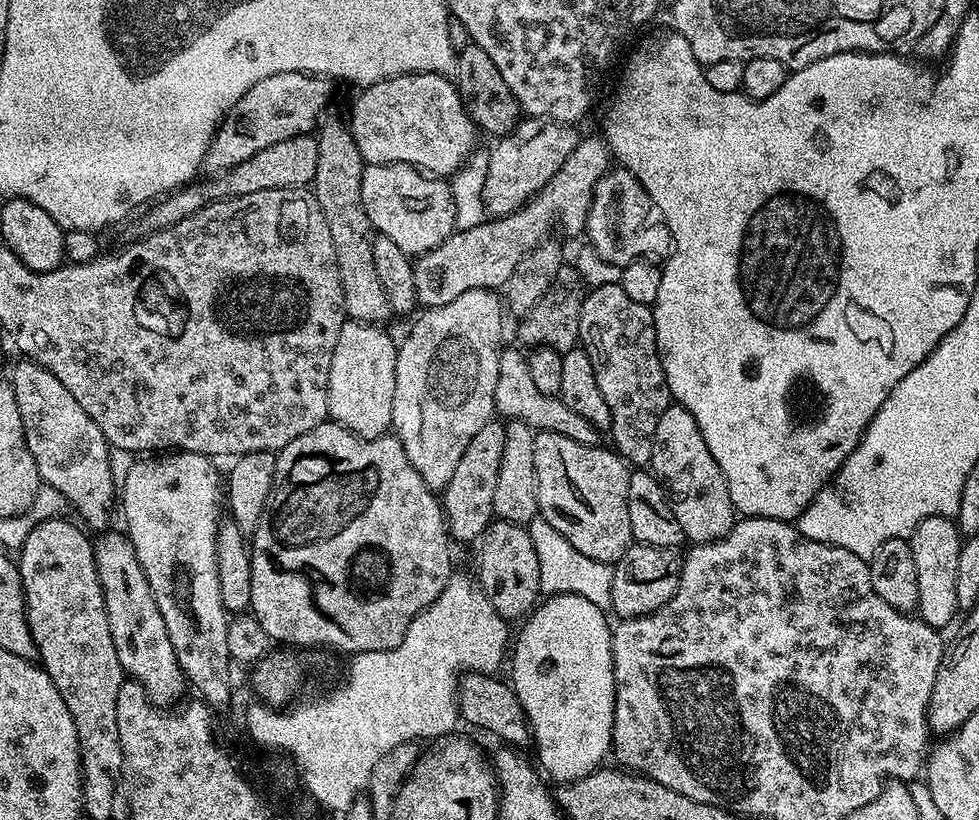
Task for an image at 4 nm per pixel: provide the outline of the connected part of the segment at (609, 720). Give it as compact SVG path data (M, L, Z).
M552 594L541 599L523 621L520 637L515 637L516 653L511 653L512 677L510 683L516 691L530 729L530 740L536 743L536 756L543 775L557 785L572 784L578 778L595 772L613 751L614 706L616 705L616 679L612 657L612 629L605 609L594 606L578 594Z

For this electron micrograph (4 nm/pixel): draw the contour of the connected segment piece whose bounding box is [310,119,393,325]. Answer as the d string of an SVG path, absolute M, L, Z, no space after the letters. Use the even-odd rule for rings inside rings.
M327 120L319 125L318 135L315 137L318 164L310 184L326 218L326 226L330 226L330 242L334 242L334 254L342 282L344 310L349 320L383 325L384 319L393 315L393 310L386 298L386 290L382 290L382 281L378 279L378 270L374 266L374 229L362 206L362 174L366 165L354 142L351 127L345 121L343 124L340 120Z

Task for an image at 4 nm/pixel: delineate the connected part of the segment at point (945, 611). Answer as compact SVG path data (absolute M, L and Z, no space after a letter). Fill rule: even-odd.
M931 516L918 523L910 537L914 567L918 574L919 619L930 627L944 630L944 627L961 611L958 606L958 554L962 543L962 533L955 519L947 516Z

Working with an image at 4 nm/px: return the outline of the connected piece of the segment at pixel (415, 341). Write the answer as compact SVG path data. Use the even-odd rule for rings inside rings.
M479 288L478 290L466 290L466 294L458 294L454 302L446 302L446 306L434 306L433 308L424 308L423 311L415 317L416 321L412 324L412 329L404 336L404 341L399 341L396 350L396 365L394 366L394 410L392 411L391 431L402 442L402 450L406 450L406 458L410 458L410 466L422 474L422 482L433 490L442 490L454 478L454 470L458 467L458 462L462 458L462 453L466 446L470 446L470 438L486 426L486 422L493 419L495 411L494 390L500 377L500 354L502 345L500 345L500 335L504 332L504 316L502 311L502 300L493 289Z

